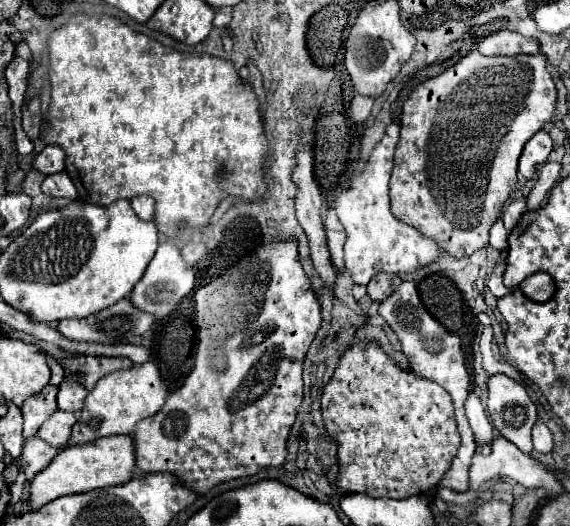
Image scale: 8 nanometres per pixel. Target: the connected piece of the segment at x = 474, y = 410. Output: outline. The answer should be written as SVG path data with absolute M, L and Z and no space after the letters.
M475 392L469 394L467 398L467 418L469 418L469 424L471 424L471 430L475 434L475 442L477 442L477 448L481 446L489 446L491 440L493 440L493 424L485 412L485 408L481 406L479 398Z

